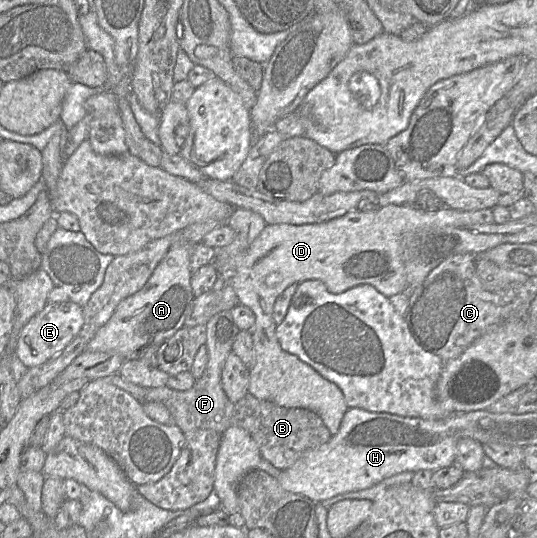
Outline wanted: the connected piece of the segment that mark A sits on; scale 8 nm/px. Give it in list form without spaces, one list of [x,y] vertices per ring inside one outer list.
[[[173,245],[142,289],[118,304],[111,318],[96,332],[86,349],[137,358],[146,347],[172,337],[182,328],[194,299],[191,288],[191,252],[192,247],[189,245]]]

